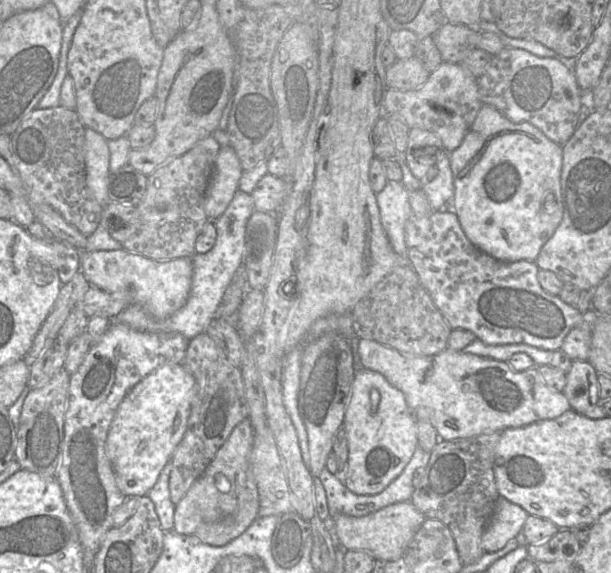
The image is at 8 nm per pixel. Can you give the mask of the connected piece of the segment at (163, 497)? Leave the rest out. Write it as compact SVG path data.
M169 461L160 472L156 484L146 494L154 503L162 529L171 531L174 529L174 514L176 505L172 503L169 491L169 477L172 471L172 463Z

